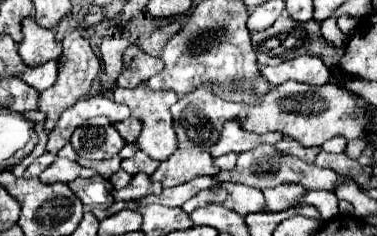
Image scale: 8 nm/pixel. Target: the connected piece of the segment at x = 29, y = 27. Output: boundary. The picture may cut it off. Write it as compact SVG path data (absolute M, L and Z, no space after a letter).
M26 17L22 21L22 33L24 39L18 45L18 53L28 67L38 67L60 57L62 47L54 41L52 29L44 29L32 17Z

